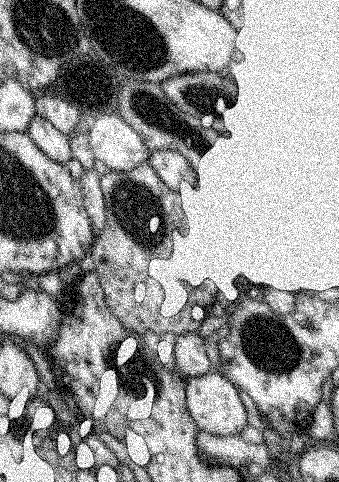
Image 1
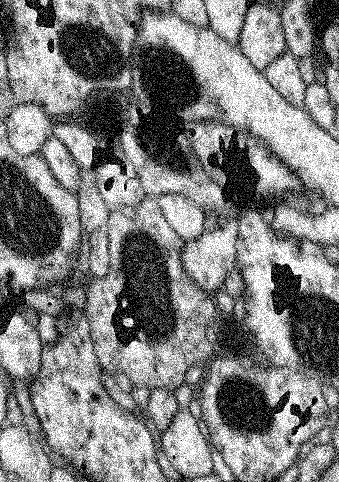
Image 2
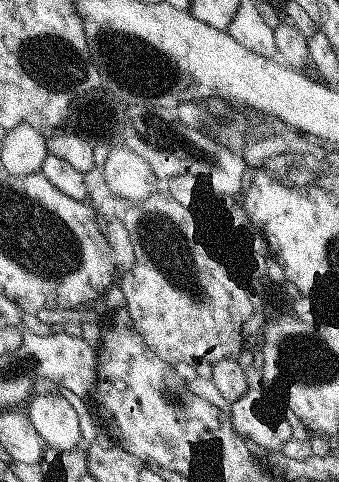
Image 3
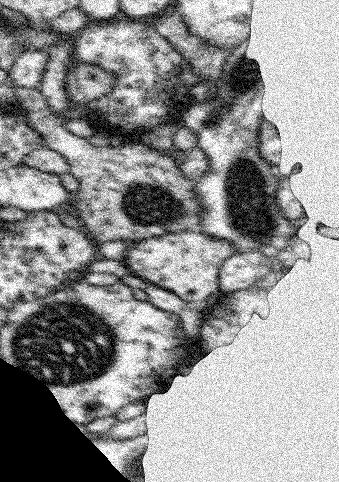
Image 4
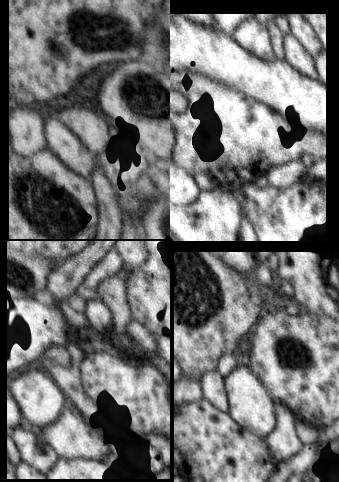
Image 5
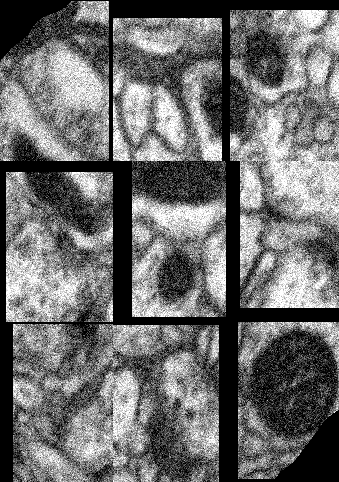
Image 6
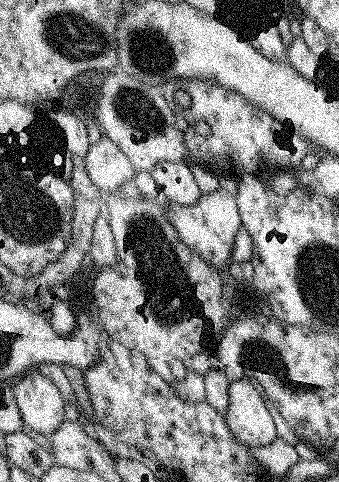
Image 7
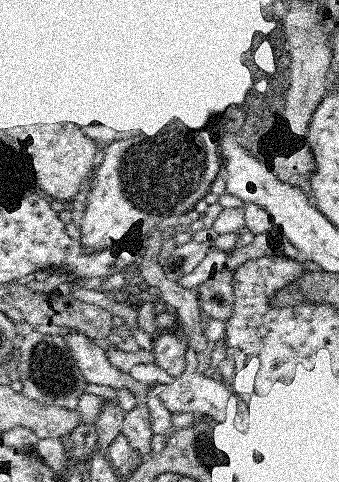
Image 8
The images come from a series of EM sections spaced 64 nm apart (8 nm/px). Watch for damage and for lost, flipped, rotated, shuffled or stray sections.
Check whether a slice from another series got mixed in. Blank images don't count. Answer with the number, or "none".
8

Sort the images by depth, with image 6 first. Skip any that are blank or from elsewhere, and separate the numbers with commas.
6, 4, 5, 7, 2, 3, 1

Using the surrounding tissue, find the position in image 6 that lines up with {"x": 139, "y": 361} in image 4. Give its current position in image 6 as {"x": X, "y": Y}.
{"x": 323, "y": 300}

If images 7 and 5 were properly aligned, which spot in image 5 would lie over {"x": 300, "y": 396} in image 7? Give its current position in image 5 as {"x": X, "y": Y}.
{"x": 298, "y": 383}

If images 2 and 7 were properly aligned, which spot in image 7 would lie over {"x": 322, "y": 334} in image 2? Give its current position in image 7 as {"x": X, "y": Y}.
{"x": 334, "y": 285}

